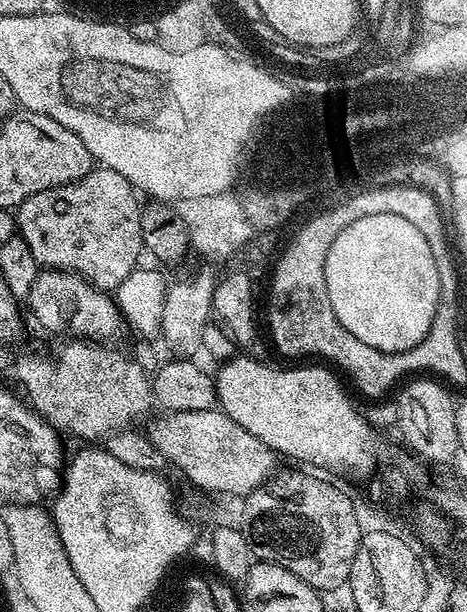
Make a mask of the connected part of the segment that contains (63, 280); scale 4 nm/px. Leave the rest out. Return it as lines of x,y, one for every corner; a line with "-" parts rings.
39,271
32,282
28,303
40,327
54,334
66,332
60,335
67,334
72,338
86,339
90,334
108,330
108,324
117,324
121,328
124,324
115,297
95,288
83,276
77,276
74,272

